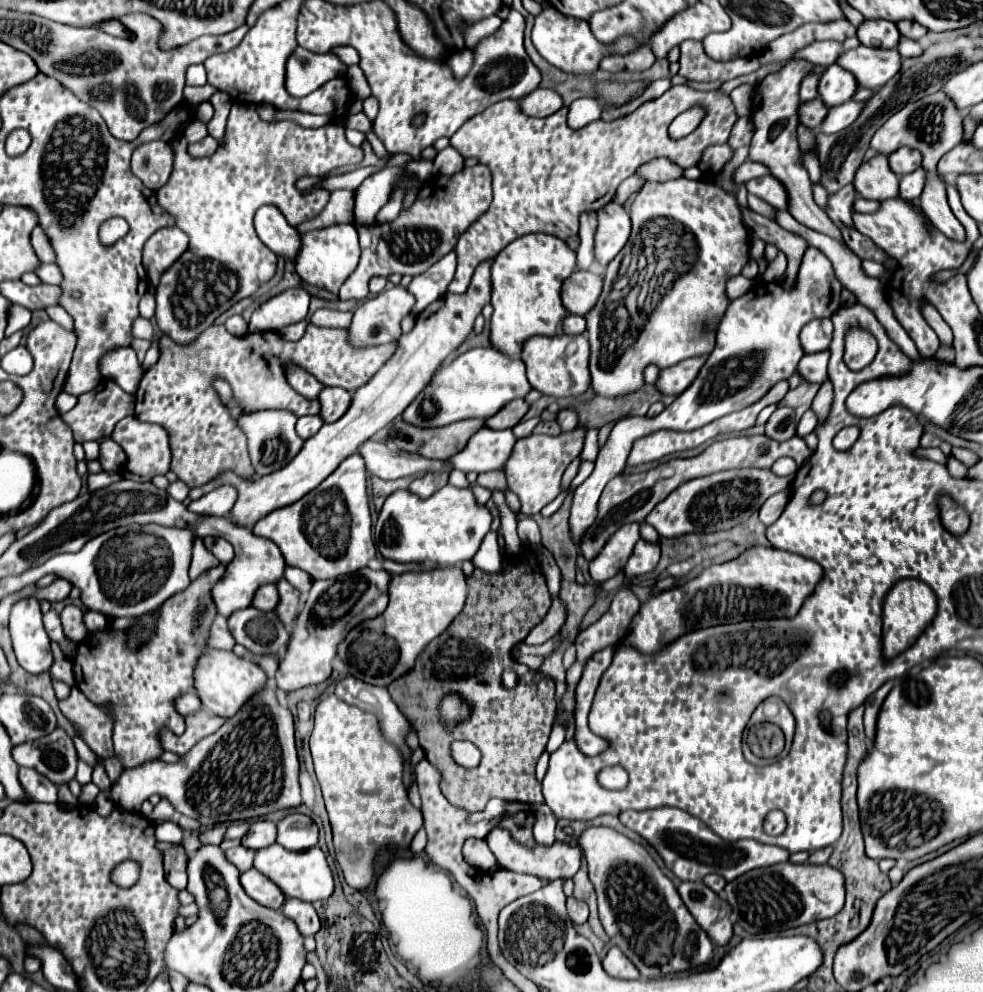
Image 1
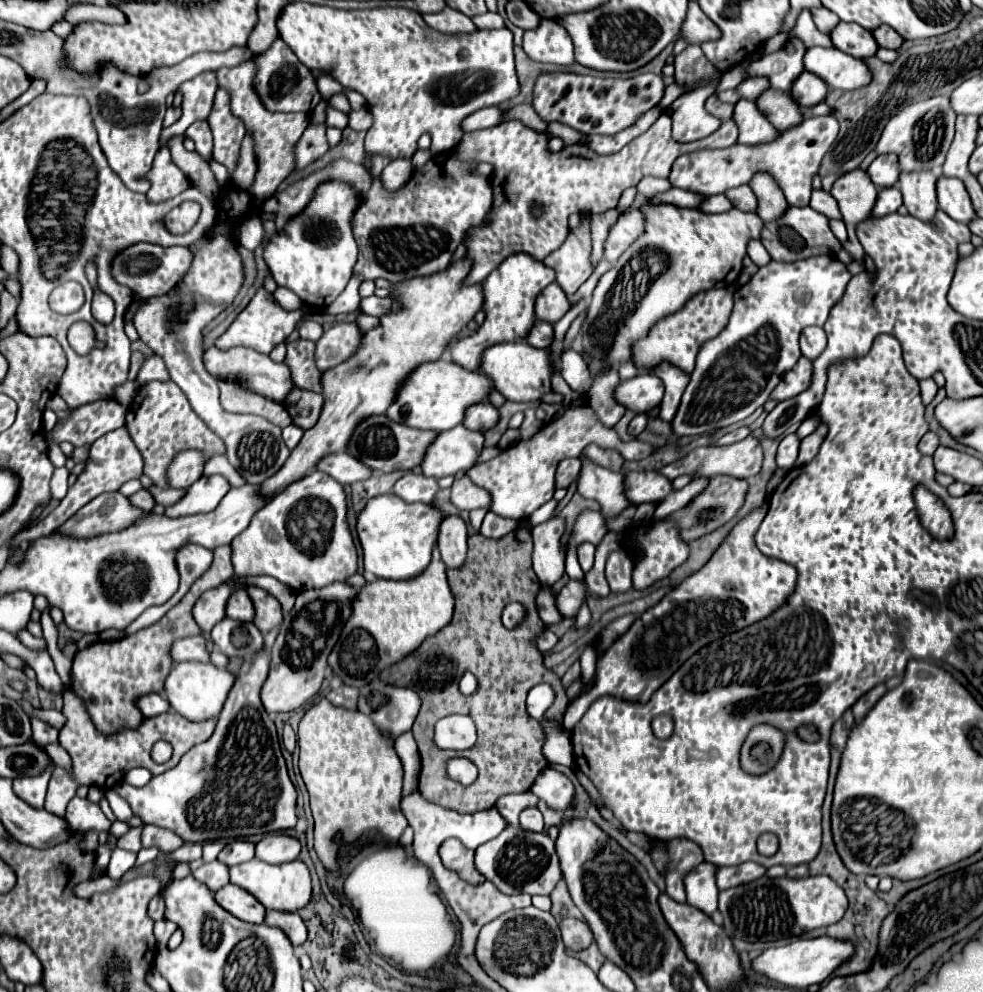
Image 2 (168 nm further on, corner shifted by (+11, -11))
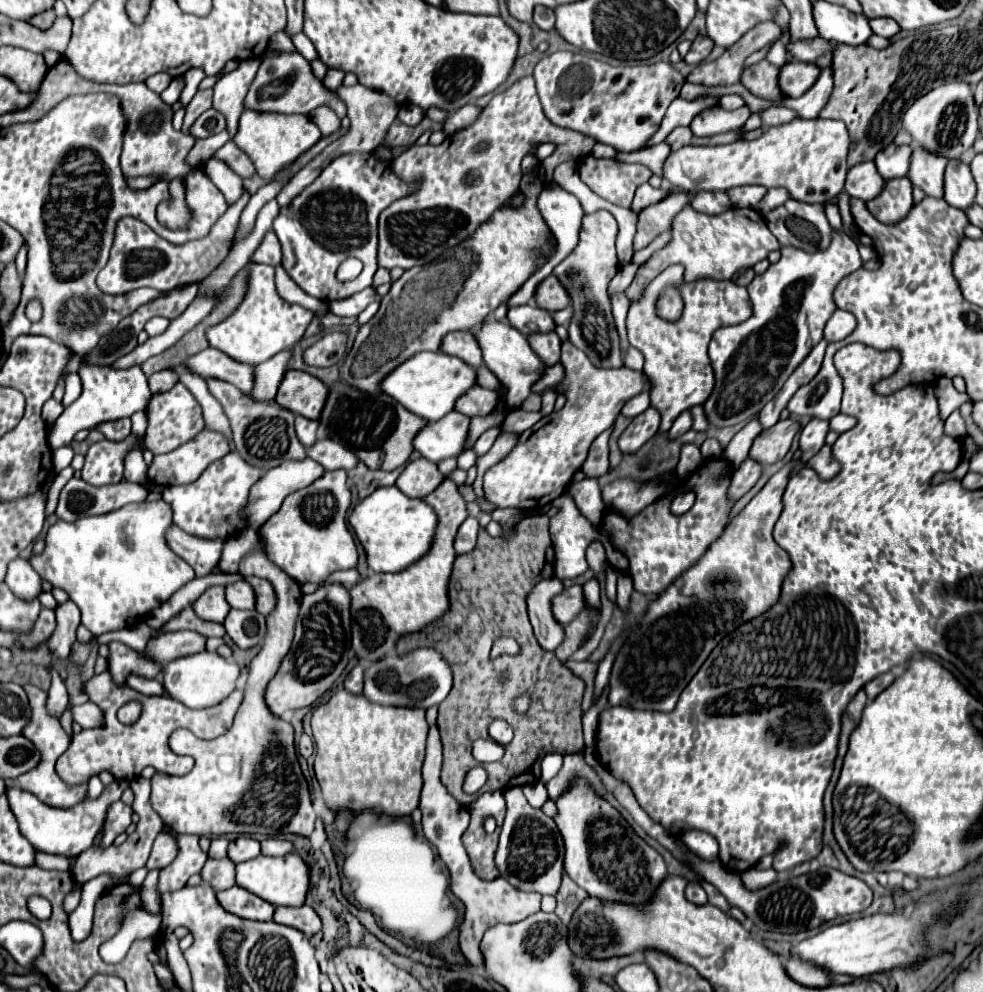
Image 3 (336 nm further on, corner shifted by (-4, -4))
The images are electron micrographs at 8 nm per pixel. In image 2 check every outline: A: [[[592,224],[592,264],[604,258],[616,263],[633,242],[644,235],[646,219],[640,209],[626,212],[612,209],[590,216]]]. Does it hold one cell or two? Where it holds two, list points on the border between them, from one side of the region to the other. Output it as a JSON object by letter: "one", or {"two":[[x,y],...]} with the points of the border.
{"A":{"two":[[624,213],[608,230],[603,248],[604,257]]}}

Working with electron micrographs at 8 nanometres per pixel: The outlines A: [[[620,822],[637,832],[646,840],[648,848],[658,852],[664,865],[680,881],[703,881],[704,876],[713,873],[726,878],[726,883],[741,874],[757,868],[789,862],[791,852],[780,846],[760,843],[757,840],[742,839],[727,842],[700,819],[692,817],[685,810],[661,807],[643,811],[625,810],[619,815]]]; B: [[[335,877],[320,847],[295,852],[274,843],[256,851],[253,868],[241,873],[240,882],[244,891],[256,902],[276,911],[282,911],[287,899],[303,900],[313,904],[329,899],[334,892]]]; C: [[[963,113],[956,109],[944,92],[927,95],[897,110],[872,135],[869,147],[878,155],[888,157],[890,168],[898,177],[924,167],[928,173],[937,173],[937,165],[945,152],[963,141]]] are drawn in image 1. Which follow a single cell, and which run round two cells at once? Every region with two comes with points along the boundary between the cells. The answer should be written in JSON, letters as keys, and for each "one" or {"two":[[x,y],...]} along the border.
{"A":"one","B":{"two":[[253,868],[268,877],[287,898]]},"C":{"two":[[887,156],[901,146],[913,147],[921,153],[922,166]]}}

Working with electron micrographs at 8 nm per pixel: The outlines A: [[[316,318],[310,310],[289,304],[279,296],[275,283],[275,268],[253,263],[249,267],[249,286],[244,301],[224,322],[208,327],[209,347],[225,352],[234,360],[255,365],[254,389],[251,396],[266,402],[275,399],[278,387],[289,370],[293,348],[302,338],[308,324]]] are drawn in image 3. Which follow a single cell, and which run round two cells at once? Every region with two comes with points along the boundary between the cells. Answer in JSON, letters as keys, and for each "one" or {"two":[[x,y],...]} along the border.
{"A":{"two":[[291,349],[279,351],[255,365]]}}

